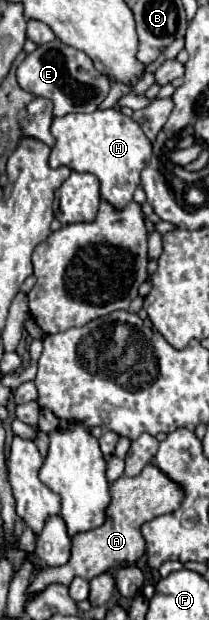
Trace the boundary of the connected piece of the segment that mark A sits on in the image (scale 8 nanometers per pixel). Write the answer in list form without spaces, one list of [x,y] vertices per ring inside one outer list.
[[[154,464],[144,466],[144,470],[134,478],[120,476],[110,486],[110,494],[112,494],[112,502],[106,510],[106,522],[100,528],[94,528],[90,532],[74,536],[72,538],[70,562],[64,564],[64,566],[58,566],[58,568],[46,566],[40,572],[36,572],[36,576],[32,578],[32,582],[28,586],[28,594],[36,594],[36,592],[44,590],[48,584],[54,584],[54,582],[60,582],[60,584],[68,586],[74,576],[90,580],[94,576],[100,576],[100,574],[108,572],[110,568],[114,568],[116,564],[122,564],[122,562],[138,562],[142,558],[142,554],[146,552],[146,542],[142,538],[140,526],[144,522],[150,522],[154,518],[162,516],[162,514],[170,514],[170,512],[178,510],[180,502],[184,500],[182,486],[172,482]]]

